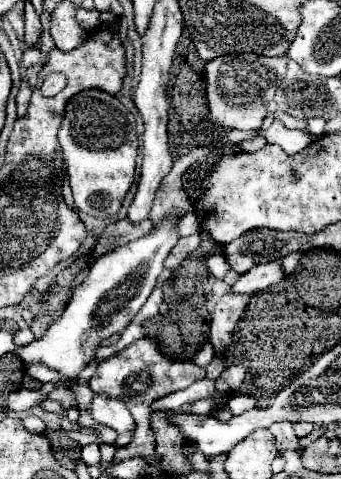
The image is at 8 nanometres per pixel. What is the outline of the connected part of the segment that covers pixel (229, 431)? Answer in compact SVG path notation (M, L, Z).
M275 398L275 402L268 408L253 408L245 412L245 414L241 414L241 416L233 416L229 422L221 422L221 420L217 420L213 416L195 416L195 414L193 416L191 414L177 414L177 416L171 416L171 418L181 428L183 436L187 440L193 440L205 456L227 454L235 444L239 444L245 436L249 436L251 432L255 432L258 428L268 429L271 423L275 422L291 422L291 420L287 420L291 416L281 410L281 398Z

